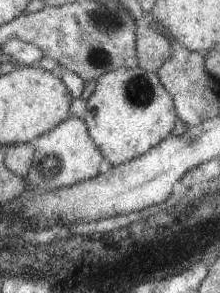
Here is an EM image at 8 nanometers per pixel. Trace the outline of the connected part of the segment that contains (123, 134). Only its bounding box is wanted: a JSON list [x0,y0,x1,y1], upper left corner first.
[82,66,178,166]

